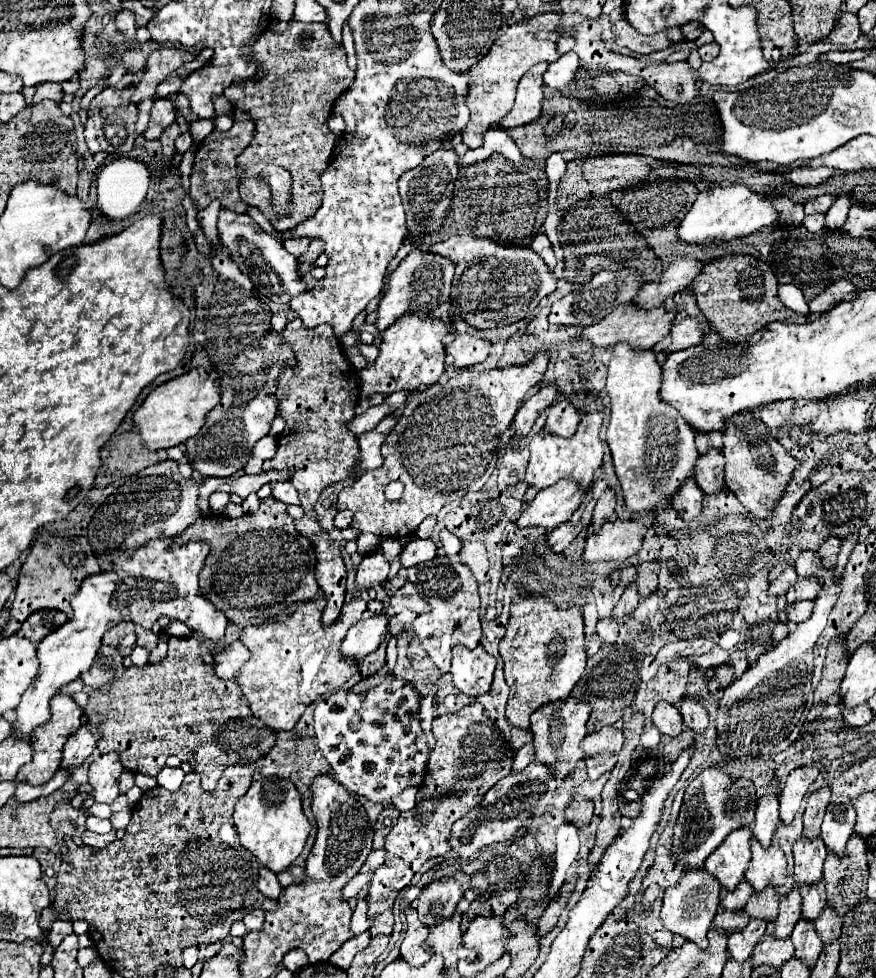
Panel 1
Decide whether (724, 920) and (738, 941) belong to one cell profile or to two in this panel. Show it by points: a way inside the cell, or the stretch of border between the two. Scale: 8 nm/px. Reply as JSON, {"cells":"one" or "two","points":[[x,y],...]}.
{"cells":"two","points":[[728,933],[741,931],[749,923],[750,917]]}

